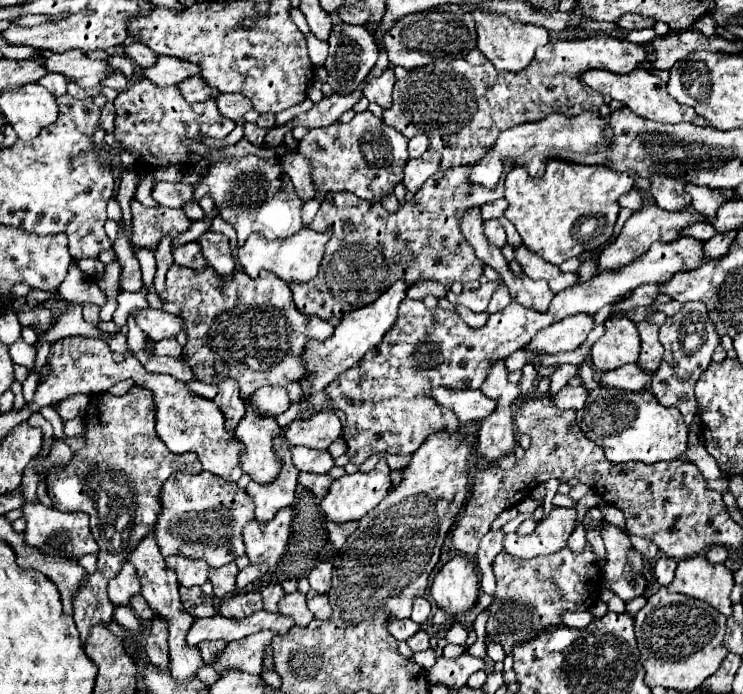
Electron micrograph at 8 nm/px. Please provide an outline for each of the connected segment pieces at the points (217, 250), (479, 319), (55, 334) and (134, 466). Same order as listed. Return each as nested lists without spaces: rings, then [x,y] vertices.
[[[206,232],[198,238],[198,244],[202,246],[202,254],[208,260],[208,264],[214,268],[214,272],[222,278],[228,278],[236,270],[236,260],[230,250],[230,242],[224,234]]]
[[[454,306],[454,310],[460,314],[460,318],[468,324],[468,326],[484,326],[486,324],[486,320],[488,320],[488,314],[484,312],[484,314],[476,314],[476,312],[472,312],[472,310],[468,310],[468,308],[464,308],[464,306]]]
[[[72,304],[62,316],[56,318],[54,326],[52,326],[46,334],[42,334],[42,336],[38,338],[36,348],[38,348],[40,344],[44,344],[44,342],[52,344],[52,342],[58,340],[58,338],[74,336],[74,334],[82,334],[82,336],[90,336],[90,338],[102,338],[104,332],[98,330],[94,324],[88,324],[88,322],[80,316],[80,312],[82,312],[82,306],[80,306],[80,304]]]
[[[132,386],[124,396],[114,396],[110,392],[92,394],[88,408],[84,412],[84,434],[82,434],[84,446],[72,456],[72,460],[66,466],[54,466],[46,474],[46,488],[52,500],[52,506],[64,512],[66,510],[86,512],[90,516],[90,530],[94,534],[94,540],[100,546],[96,572],[90,574],[86,586],[74,594],[74,622],[78,626],[82,644],[88,640],[92,626],[98,626],[98,624],[108,626],[112,622],[114,606],[106,596],[106,586],[122,570],[122,564],[128,560],[130,552],[138,548],[142,538],[154,532],[154,524],[162,512],[160,490],[168,480],[168,476],[178,470],[184,470],[190,474],[198,474],[202,470],[202,464],[194,452],[186,452],[186,454],[170,452],[166,444],[160,440],[160,436],[156,434],[154,422],[156,422],[156,402],[152,392],[148,392],[142,386]]]

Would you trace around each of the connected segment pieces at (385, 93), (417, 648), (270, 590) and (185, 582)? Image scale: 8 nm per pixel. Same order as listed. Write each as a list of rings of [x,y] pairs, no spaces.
[[[388,68],[384,72],[384,76],[372,80],[372,84],[368,84],[368,88],[364,88],[364,96],[370,102],[380,104],[382,108],[390,108],[392,106],[392,88],[394,88],[394,82],[396,82],[394,70]]]
[[[418,630],[418,632],[408,640],[408,646],[410,646],[412,652],[422,652],[422,650],[428,650],[428,648],[430,648],[428,640],[430,640],[428,632],[426,632],[426,630]]]
[[[270,584],[270,586],[264,586],[260,590],[260,594],[262,594],[262,600],[264,600],[264,610],[278,612],[278,602],[286,592],[284,592],[284,588],[280,584]]]
[[[168,556],[166,564],[170,568],[174,568],[178,582],[182,586],[202,586],[208,580],[208,570],[210,566],[204,560],[192,560],[192,558],[184,558],[184,556]]]

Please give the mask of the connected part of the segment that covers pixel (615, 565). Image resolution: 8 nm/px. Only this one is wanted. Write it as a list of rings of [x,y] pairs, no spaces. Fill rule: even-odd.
[[[606,526],[602,532],[606,544],[606,564],[602,566],[602,586],[612,590],[624,602],[642,596],[646,590],[644,576],[636,576],[628,568],[628,548],[632,548],[628,536],[616,526]]]

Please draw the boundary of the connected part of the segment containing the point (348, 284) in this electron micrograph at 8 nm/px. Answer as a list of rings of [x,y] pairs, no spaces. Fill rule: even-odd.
[[[504,160],[504,174],[494,190],[472,184],[468,180],[472,168],[474,164],[464,164],[450,168],[448,172],[436,172],[436,176],[416,192],[416,204],[406,200],[396,212],[384,210],[380,202],[360,200],[352,192],[326,194],[310,226],[316,230],[330,228],[332,238],[326,244],[318,276],[306,284],[290,284],[296,308],[306,316],[318,316],[336,326],[344,312],[368,302],[370,292],[384,292],[384,284],[390,286],[396,280],[402,280],[408,286],[424,276],[446,286],[452,282],[466,284],[478,280],[484,274],[484,262],[476,258],[472,246],[460,236],[456,220],[464,208],[482,206],[504,196],[504,176],[510,172],[512,160]],[[342,220],[352,220],[350,234],[342,230]]]

